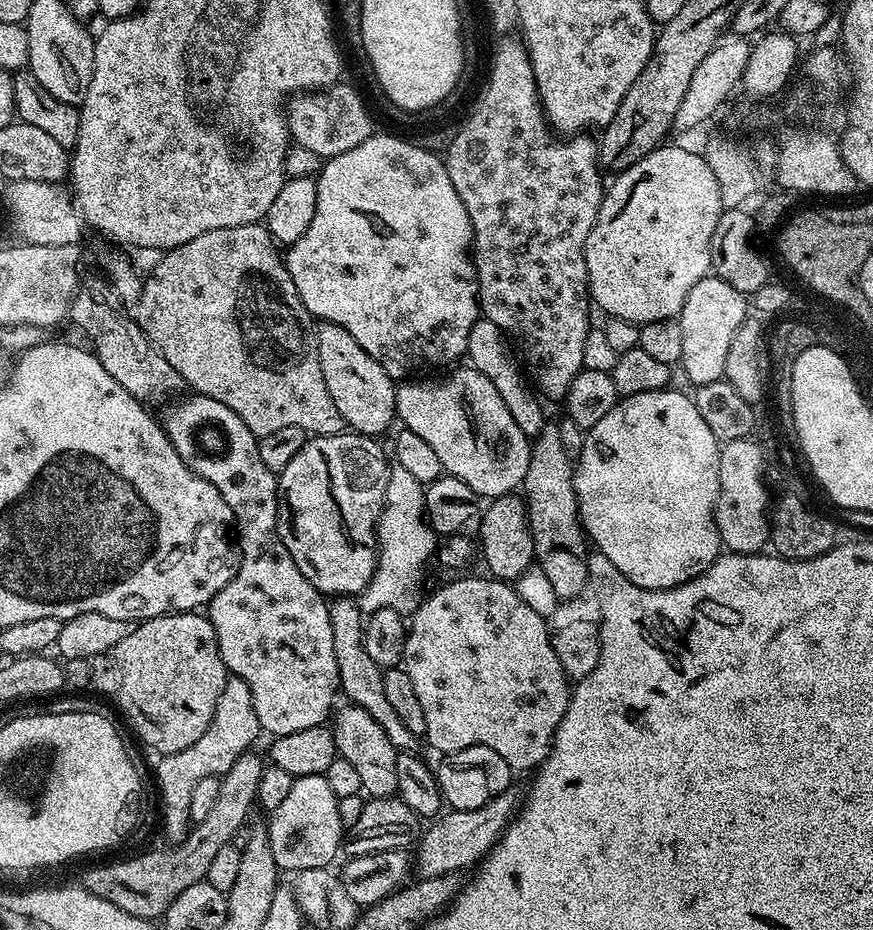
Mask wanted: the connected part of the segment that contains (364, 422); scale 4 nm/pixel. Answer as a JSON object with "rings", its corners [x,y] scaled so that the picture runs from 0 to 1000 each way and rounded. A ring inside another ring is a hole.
{"rings":[[[368,347],[362,354],[364,363],[364,389],[369,389],[369,406],[373,406],[373,419],[378,419],[378,428],[383,428],[383,437],[387,437],[387,445],[392,445],[395,457],[402,463],[415,468],[435,471],[435,468],[455,451],[454,418],[450,405],[434,391],[405,362],[396,359],[392,351]]]}

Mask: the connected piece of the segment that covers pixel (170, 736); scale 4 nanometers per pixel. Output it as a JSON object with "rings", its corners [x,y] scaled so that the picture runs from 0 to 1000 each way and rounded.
{"rings":[[[228,657],[194,658],[191,662],[178,662],[171,667],[159,668],[135,690],[131,699],[135,738],[131,753],[137,756],[142,770],[156,791],[179,811],[191,811],[213,806],[213,802],[222,802],[227,794],[241,781],[241,772],[245,772],[245,759],[250,759],[250,746],[254,746],[254,738],[259,738],[263,726],[260,716],[254,712],[254,703],[250,699],[250,686],[245,682],[245,673],[237,661]]]}

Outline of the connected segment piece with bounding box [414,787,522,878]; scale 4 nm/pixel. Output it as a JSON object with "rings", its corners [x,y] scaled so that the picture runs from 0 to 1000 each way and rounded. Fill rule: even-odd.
{"rings":[[[590,846],[581,847],[575,855],[567,856],[557,867],[548,867],[548,871],[513,871],[503,880],[496,881],[490,896],[481,903],[481,913],[474,916],[474,933],[481,937],[482,943],[510,942],[517,938],[530,939],[530,933],[549,930],[559,919],[583,886],[586,885],[593,870],[597,868],[597,857],[591,857]]]}

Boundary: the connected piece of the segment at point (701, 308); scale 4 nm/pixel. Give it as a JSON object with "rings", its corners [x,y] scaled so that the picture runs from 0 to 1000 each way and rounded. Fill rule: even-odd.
{"rings":[[[809,296],[797,304],[795,312],[790,312],[777,343],[781,351],[781,385],[778,395],[784,396],[793,415],[818,411],[828,405],[832,381],[836,377],[841,355],[850,351],[852,341],[858,335],[859,327],[853,315],[841,312],[841,308],[836,308],[836,303],[826,297]]]}

